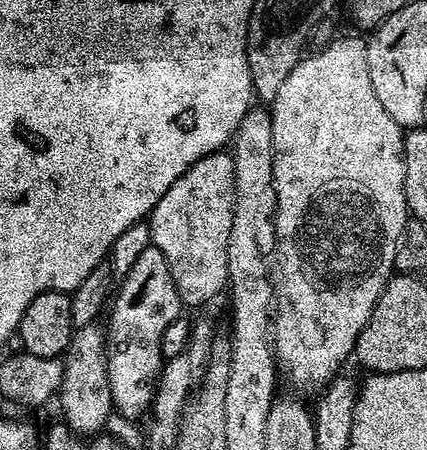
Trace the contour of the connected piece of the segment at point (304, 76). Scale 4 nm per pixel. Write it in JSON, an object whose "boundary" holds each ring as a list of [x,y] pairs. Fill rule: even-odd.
{"boundary":[[[338,38],[315,54],[307,53],[302,61],[288,72],[288,80],[280,92],[276,92],[269,109],[272,120],[272,144],[274,145],[274,187],[276,188],[276,208],[274,209],[274,240],[276,259],[278,258],[278,278],[276,274],[276,313],[272,318],[272,345],[277,365],[290,377],[290,382],[298,390],[321,391],[339,373],[338,365],[353,355],[354,345],[374,311],[376,300],[382,289],[395,273],[394,257],[400,236],[408,221],[406,197],[404,196],[404,160],[402,159],[401,126],[384,112],[384,104],[376,97],[372,88],[372,76],[368,72],[366,42],[358,38]]]}

